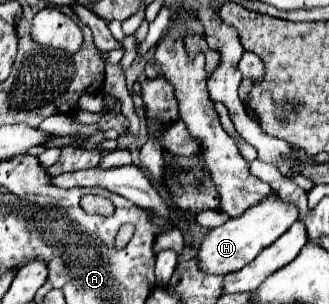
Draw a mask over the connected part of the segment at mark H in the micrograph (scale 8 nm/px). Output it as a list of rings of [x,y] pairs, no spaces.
[[[271,191],[265,199],[251,205],[243,215],[229,219],[225,225],[211,229],[199,249],[197,259],[201,267],[215,275],[225,275],[239,271],[241,267],[249,265],[265,247],[275,243],[295,221],[299,219],[299,207],[291,201],[285,201],[277,191]]]

